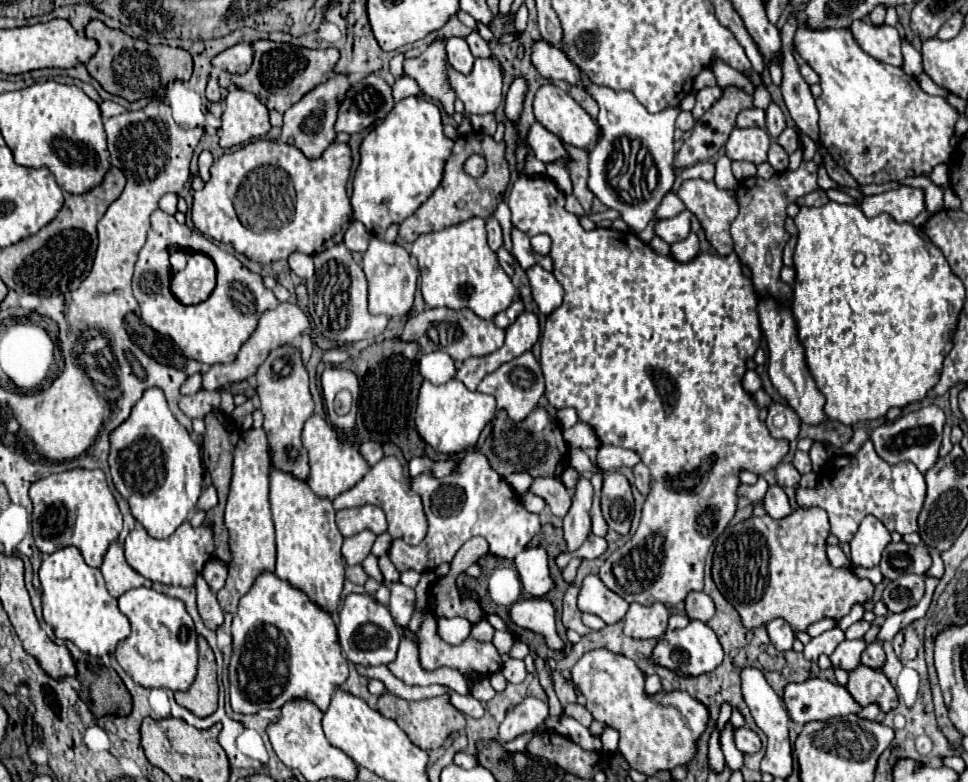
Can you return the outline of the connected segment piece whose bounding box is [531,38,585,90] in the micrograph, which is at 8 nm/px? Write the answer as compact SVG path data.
M543 38L535 40L531 46L531 64L547 80L565 80L567 84L585 90L585 86L581 84L579 68L569 62L565 52L545 42Z

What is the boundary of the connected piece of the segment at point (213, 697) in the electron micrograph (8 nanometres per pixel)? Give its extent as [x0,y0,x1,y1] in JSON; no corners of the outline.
[175,634,219,718]

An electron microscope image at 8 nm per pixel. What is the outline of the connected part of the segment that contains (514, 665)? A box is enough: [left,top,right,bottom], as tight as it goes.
[503,658,527,684]

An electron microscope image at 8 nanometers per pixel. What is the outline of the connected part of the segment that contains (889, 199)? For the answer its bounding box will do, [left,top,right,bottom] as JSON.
[859,186,925,222]

